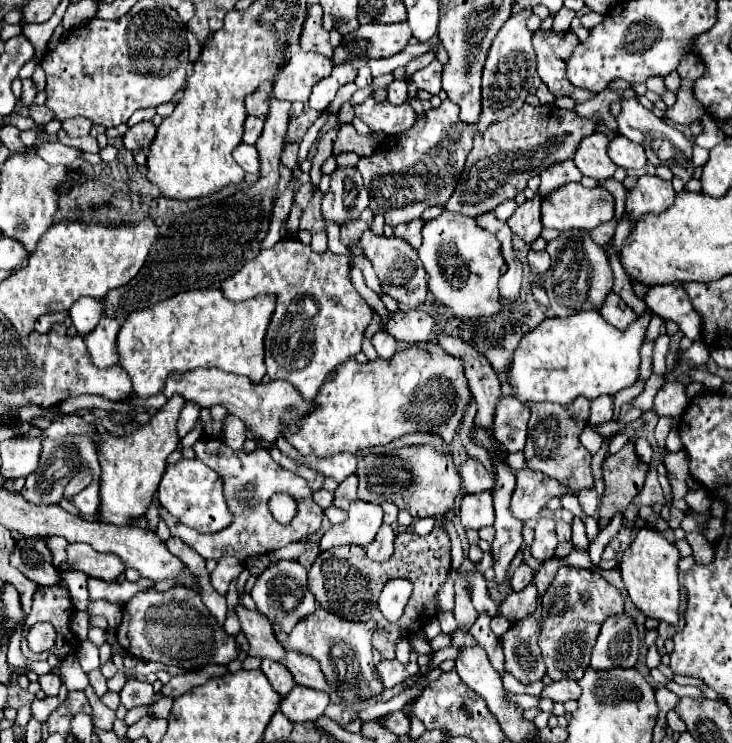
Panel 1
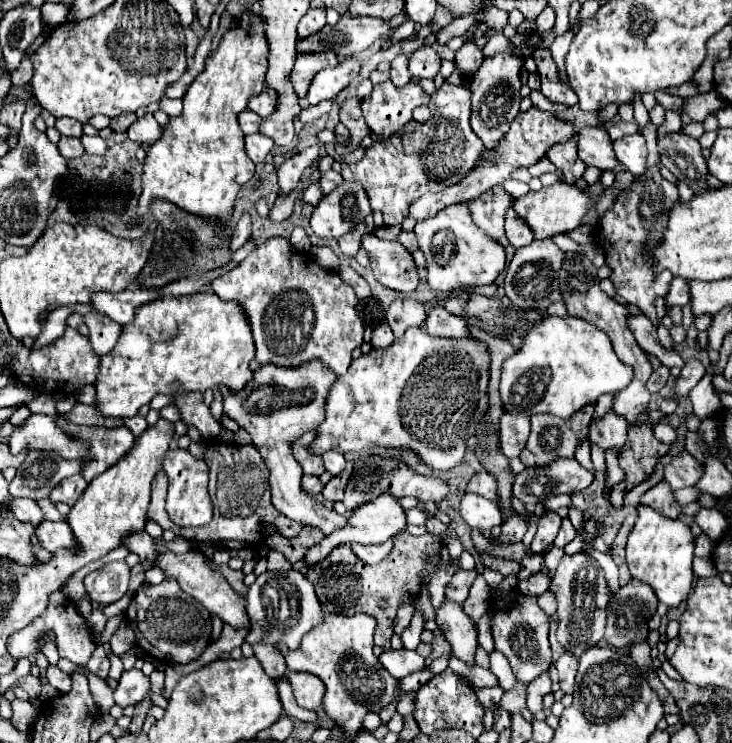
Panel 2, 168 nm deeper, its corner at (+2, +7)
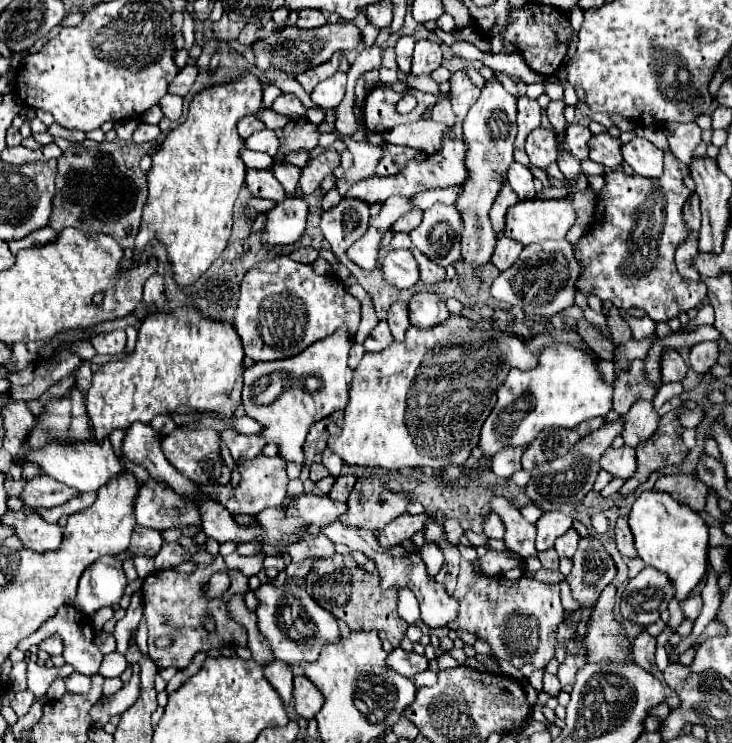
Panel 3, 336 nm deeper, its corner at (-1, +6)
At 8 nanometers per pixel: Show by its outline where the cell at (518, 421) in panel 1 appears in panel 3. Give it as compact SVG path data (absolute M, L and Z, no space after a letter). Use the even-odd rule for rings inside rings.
M507 448L497 452L491 460L491 470L501 478L511 478L517 470L521 470L521 454L523 450L519 448Z

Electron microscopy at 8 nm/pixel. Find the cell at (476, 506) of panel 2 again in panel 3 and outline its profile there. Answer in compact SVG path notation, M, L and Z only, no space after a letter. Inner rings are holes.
M491 512L491 514L485 518L483 534L485 534L487 538L499 538L499 540L503 540L503 534L505 534L505 526L503 526L501 518L499 518L495 512Z

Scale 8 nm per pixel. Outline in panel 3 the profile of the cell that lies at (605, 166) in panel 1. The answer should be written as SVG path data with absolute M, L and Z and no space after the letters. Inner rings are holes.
M607 132L595 134L595 136L591 136L591 140L589 140L589 158L591 158L593 162L603 164L603 166L617 168L617 166L621 166L621 162L623 162L621 146L623 146L621 140L609 136Z

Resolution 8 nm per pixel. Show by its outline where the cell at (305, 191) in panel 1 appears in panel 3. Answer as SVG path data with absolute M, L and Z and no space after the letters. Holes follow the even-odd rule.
M341 136L341 140L347 142L347 146L357 146L357 148L351 148L351 154L355 158L351 172L345 174L341 180L337 180L337 190L341 192L341 196L345 196L355 182L371 178L375 174L375 168L379 164L379 158L383 156L383 150L381 150L381 144L363 144L363 142L351 140L349 136ZM361 146L367 146L367 148L361 148Z

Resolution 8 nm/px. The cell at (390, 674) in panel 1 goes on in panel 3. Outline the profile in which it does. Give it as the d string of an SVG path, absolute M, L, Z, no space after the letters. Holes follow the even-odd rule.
M395 648L387 658L387 666L405 678L413 678L417 672L425 672L429 668L429 660L415 652Z

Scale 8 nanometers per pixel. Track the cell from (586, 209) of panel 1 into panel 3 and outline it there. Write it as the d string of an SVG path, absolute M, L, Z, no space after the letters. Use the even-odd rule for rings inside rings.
M531 198L531 200L521 200L515 206L511 206L511 210L507 210L507 224L505 224L503 236L517 240L523 246L543 242L543 240L559 240L559 238L565 238L573 222L575 222L575 210L571 206L571 198L561 198L561 200Z

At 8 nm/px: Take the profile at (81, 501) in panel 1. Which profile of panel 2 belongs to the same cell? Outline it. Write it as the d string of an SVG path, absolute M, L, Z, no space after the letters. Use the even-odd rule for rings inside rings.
M82 475L66 477L60 485L54 487L54 491L50 493L50 501L52 501L52 503L62 501L62 503L66 503L68 507L72 507L72 505L76 505L76 501L80 499L80 495L84 493L86 485L88 485L88 483L84 481Z

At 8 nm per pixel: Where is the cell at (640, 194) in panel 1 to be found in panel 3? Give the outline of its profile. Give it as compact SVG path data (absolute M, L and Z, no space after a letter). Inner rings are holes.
M669 150L665 152L665 170L659 178L627 176L621 170L605 172L605 186L599 192L599 202L595 210L595 220L591 230L575 242L575 258L583 264L583 274L577 278L577 292L585 296L597 296L609 300L615 308L623 310L627 316L649 316L655 322L667 322L679 312L695 308L707 292L707 286L697 280L685 280L675 266L675 250L681 242L689 238L687 224L683 220L683 206L691 196L691 190L683 184L683 176L689 174L687 164L677 160Z

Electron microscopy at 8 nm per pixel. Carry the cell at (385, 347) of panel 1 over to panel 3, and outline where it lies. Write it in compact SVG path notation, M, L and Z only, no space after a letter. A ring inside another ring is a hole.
M379 320L379 324L371 330L371 334L365 338L363 346L365 352L381 352L383 348L387 348L389 344L393 344L393 336L389 332L387 320Z

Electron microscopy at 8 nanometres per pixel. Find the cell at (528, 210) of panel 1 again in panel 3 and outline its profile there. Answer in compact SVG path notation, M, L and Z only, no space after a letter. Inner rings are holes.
M499 238L497 246L495 246L495 252L493 252L493 258L491 262L495 264L495 268L499 272L505 272L507 268L511 268L515 264L515 260L519 258L523 246L511 238Z

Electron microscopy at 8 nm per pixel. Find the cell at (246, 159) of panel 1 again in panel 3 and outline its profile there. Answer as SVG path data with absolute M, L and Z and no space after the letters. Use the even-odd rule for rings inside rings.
M261 130L261 132L255 132L253 136L249 136L247 140L247 148L251 150L259 150L259 152L267 152L271 156L277 154L279 150L279 140L275 136L275 130Z

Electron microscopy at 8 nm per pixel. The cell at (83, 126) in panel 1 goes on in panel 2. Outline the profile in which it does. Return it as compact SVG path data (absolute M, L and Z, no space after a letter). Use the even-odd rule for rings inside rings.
M68 117L56 119L56 129L62 135L68 135L68 137L82 137L82 125L80 125L80 121L72 121Z

